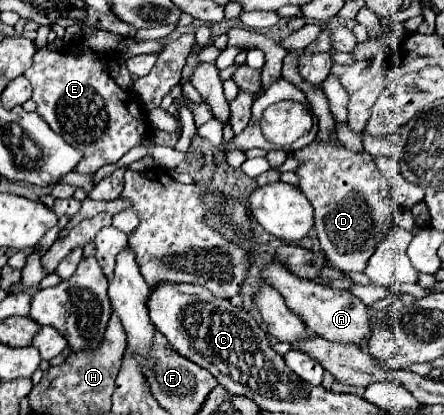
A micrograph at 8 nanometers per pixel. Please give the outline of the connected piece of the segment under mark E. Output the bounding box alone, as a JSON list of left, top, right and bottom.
[25,28,149,174]

